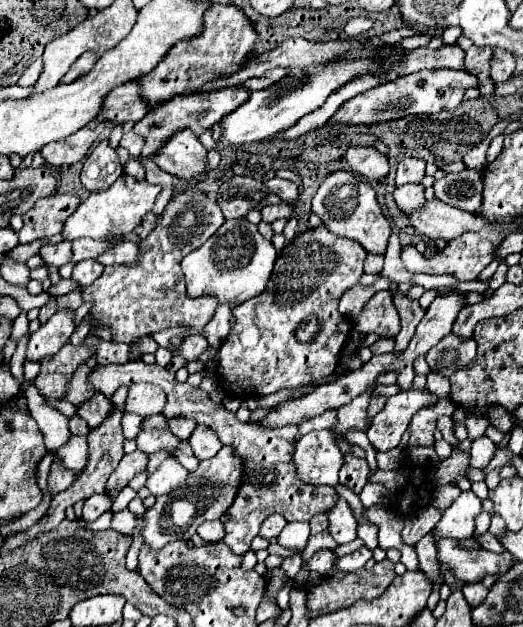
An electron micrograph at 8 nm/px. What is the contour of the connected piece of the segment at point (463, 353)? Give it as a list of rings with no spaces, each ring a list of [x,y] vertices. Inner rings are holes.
[[[448,335],[426,353],[426,363],[434,373],[450,377],[452,373],[456,373],[456,369],[470,365],[476,359],[476,349],[478,347],[474,339]]]

